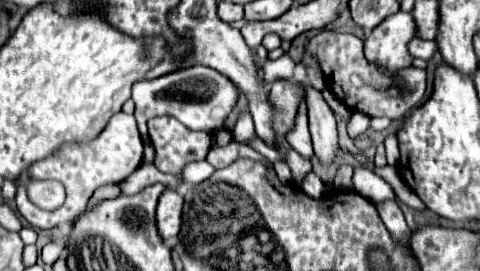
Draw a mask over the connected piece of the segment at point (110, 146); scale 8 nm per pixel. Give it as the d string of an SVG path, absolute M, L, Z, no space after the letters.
M120 111L108 121L104 133L98 135L98 139L94 139L90 145L66 145L62 153L56 153L54 157L48 157L46 161L38 161L30 165L30 169L26 171L24 177L30 181L44 181L44 179L60 181L66 187L66 201L62 207L54 211L44 211L36 207L28 199L26 187L22 183L18 185L18 193L16 193L18 211L31 227L38 231L38 235L40 232L42 232L41 235L54 235L52 239L54 243L58 240L63 241L63 245L67 247L74 219L78 219L85 212L86 203L92 197L92 193L102 185L122 183L128 175L132 175L140 167L140 163L142 163L142 137L136 127L136 119L134 115L126 115L124 111Z

